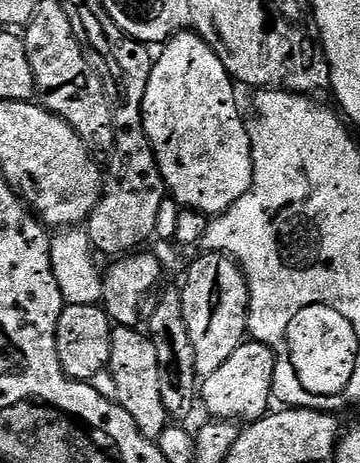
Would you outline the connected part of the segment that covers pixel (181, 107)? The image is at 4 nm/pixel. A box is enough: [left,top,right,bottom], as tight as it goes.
[142,31,254,219]

